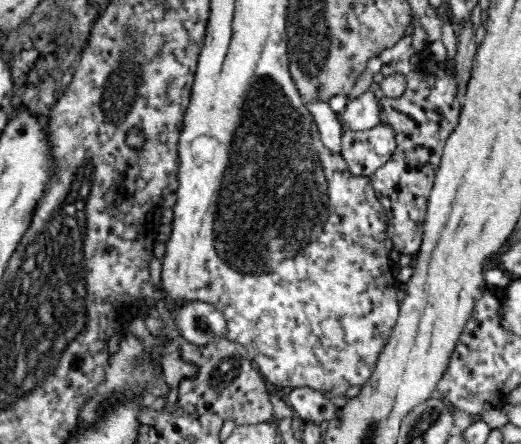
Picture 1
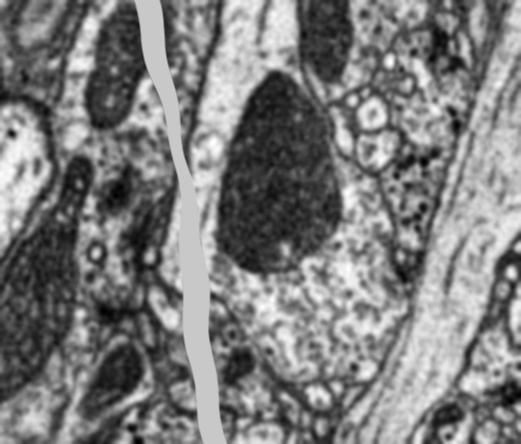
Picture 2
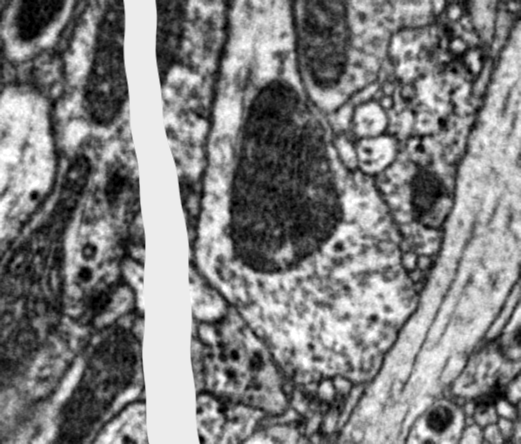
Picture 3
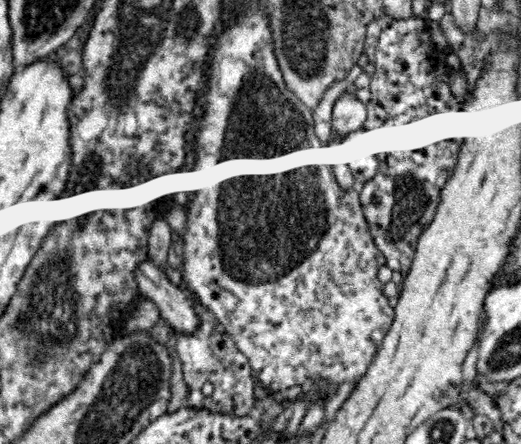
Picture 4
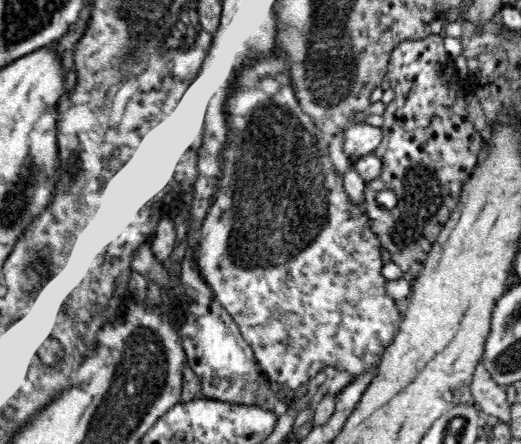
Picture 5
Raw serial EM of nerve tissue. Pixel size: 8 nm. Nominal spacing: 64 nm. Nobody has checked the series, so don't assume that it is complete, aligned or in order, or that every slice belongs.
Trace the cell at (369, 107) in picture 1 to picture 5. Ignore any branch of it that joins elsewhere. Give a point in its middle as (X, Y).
(360, 139)

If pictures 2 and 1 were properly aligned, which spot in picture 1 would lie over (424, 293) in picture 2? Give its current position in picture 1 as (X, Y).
(412, 296)

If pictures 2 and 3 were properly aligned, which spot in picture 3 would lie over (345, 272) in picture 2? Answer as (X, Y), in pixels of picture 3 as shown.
(350, 274)

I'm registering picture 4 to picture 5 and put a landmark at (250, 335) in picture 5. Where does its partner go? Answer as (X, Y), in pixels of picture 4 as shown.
(244, 342)

